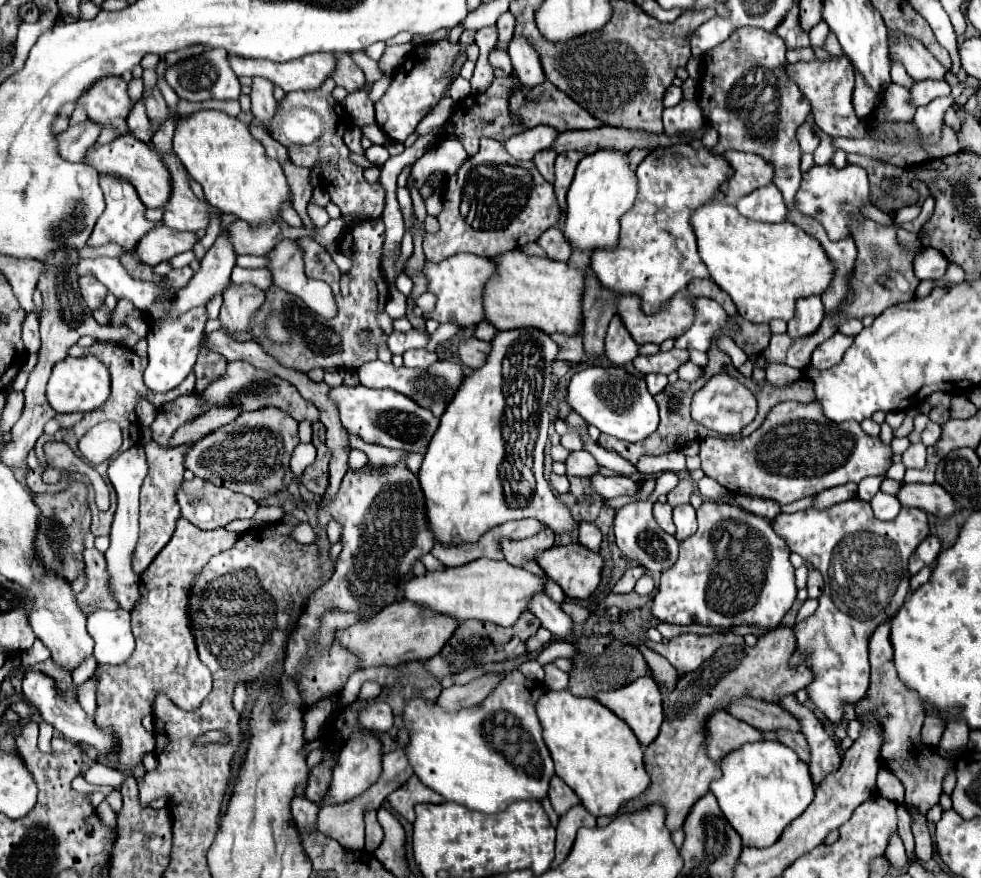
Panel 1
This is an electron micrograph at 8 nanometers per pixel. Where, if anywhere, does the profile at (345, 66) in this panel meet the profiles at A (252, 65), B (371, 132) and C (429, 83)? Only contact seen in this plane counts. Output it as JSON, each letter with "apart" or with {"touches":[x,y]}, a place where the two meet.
{"A":{"touches":[335,65]},"B":"apart","C":"apart"}

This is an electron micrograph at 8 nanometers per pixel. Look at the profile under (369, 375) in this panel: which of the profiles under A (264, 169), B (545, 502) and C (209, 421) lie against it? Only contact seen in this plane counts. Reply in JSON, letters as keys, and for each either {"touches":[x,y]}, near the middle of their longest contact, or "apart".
{"A":"apart","B":{"touches":[454,394]},"C":"apart"}

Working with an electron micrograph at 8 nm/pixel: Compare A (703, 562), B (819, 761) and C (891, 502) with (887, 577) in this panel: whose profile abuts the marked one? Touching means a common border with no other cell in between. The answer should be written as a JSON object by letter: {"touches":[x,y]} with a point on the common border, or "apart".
{"A":{"touches":[781,538]},"B":{"touches":[834,737]},"C":{"touches":[879,518]}}

